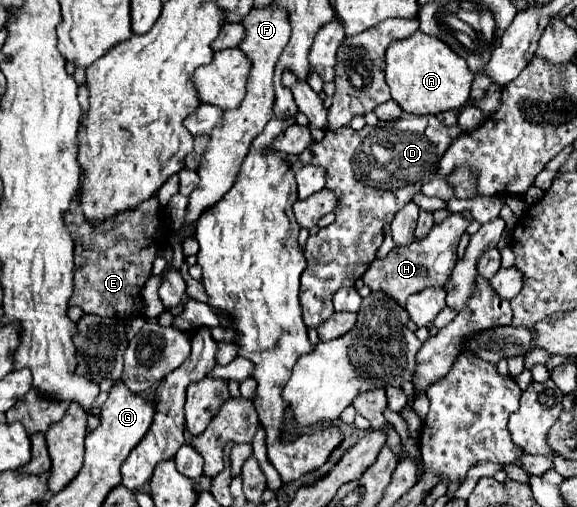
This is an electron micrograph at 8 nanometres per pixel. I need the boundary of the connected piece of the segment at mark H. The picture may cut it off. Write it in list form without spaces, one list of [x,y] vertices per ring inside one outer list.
[[[449,214],[441,224],[431,228],[431,234],[423,238],[423,242],[413,242],[411,246],[405,246],[405,248],[393,248],[385,258],[381,260],[375,258],[371,266],[367,268],[363,282],[373,292],[379,290],[379,292],[391,294],[391,298],[395,298],[401,306],[405,306],[411,294],[423,288],[443,286],[453,272],[453,266],[457,262],[457,244],[469,224],[471,220],[465,218],[463,214]]]

